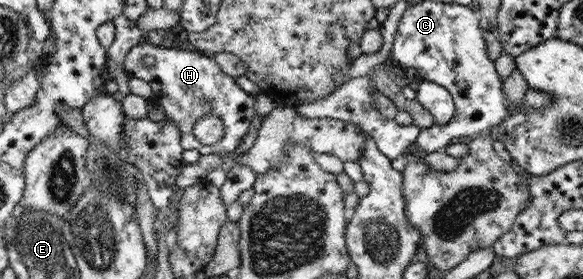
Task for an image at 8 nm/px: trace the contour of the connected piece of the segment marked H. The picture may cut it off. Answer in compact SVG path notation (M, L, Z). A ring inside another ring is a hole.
M145 38L140 44L135 45L130 53L127 53L124 66L129 76L143 79L151 85L154 95L149 98L149 101L161 106L161 109L165 111L165 118L171 119L179 127L181 147L184 150L196 149L198 156L217 154L224 157L226 153L235 151L243 143L255 113L257 99L239 87L235 78L225 74L212 55L196 52L183 43L151 45ZM145 55L155 57L158 63L157 69L147 70L141 65L141 59ZM216 103L221 110L220 118L224 123L225 134L217 144L205 145L195 137L195 120L203 116L205 111L211 111L216 107Z

